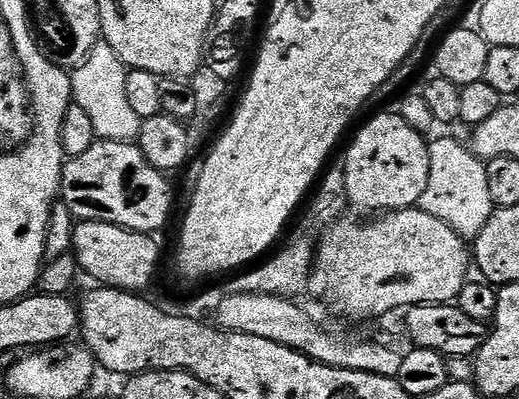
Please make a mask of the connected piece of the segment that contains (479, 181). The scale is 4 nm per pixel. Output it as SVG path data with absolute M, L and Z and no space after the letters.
M451 137L433 139L428 147L429 180L419 198L418 210L445 221L464 240L474 240L495 210L489 192L486 164Z

